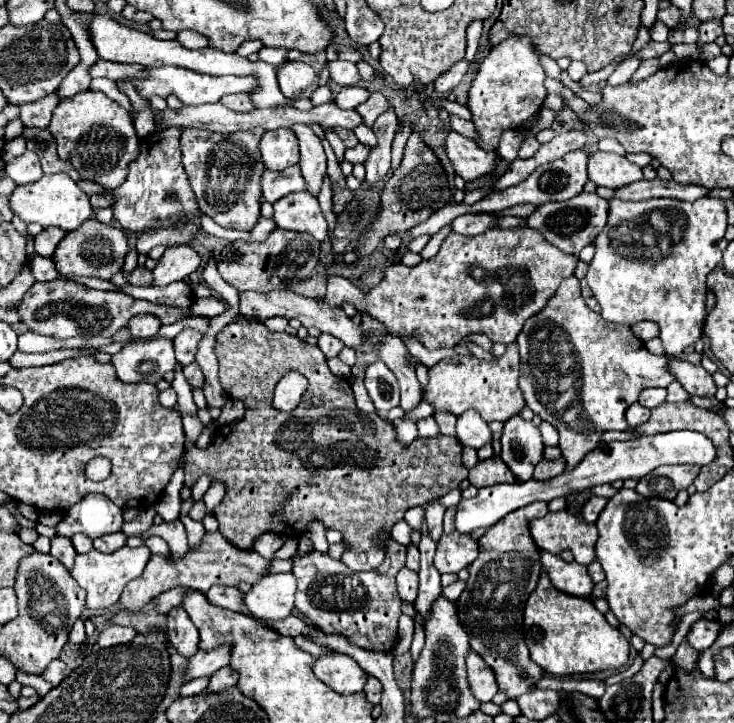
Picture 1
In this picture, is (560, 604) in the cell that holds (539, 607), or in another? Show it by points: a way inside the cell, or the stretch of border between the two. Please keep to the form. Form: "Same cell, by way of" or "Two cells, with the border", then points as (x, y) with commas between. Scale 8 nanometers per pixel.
Same cell, by way of (548, 603)

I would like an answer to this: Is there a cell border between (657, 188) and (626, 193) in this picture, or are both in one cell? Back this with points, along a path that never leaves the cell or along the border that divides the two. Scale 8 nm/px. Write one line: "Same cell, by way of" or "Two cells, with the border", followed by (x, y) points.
Same cell, by way of (641, 187)

